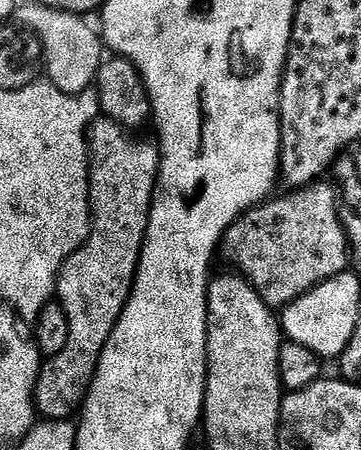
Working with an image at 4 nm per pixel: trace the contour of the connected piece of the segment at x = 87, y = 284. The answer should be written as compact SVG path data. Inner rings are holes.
M103 116L92 123L87 133L88 199L92 205L92 231L83 246L79 246L65 260L60 279L56 281L55 297L68 317L70 340L66 340L66 348L62 348L58 356L47 359L41 365L36 381L36 409L48 420L71 419L83 407L84 397L88 395L100 363L102 348L106 348L106 340L110 340L110 332L114 332L114 324L118 324L132 295L132 286L136 283L136 269L140 267L140 253L148 231L152 198L156 194L156 177L160 174L160 147L155 141L147 142L132 134L135 133L129 127L120 126Z

